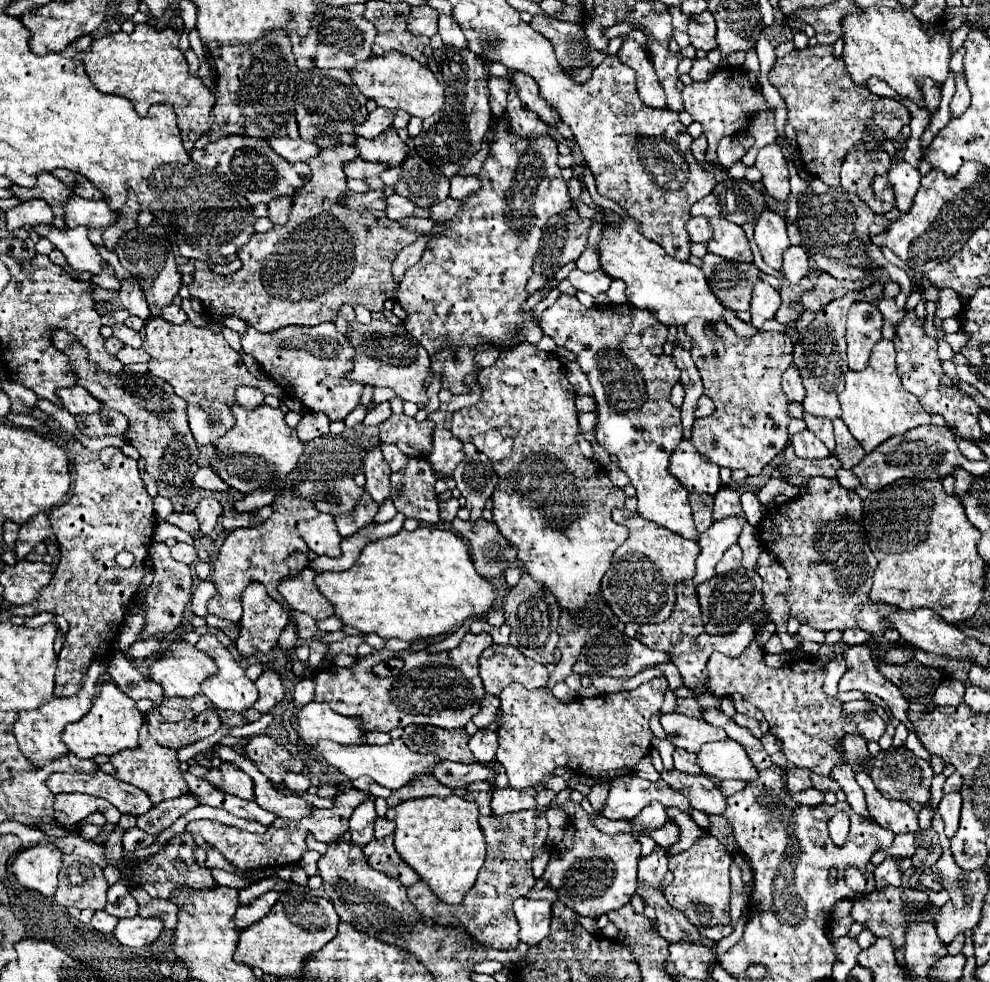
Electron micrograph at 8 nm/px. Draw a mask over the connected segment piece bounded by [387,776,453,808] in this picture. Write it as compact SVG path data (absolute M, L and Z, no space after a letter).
M415 776L413 780L409 780L409 784L405 784L405 788L399 788L397 792L393 792L387 798L387 806L393 808L405 800L411 798L423 798L423 796L439 796L439 798L447 798L449 794L453 794L451 788L443 786L441 782L433 780L433 776Z

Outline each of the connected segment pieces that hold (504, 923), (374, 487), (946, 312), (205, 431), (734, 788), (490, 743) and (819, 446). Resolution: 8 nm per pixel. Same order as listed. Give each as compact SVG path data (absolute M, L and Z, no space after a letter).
M521 810L505 816L479 816L479 826L487 842L487 858L479 870L477 882L465 894L465 900L459 906L449 906L437 902L425 882L417 882L407 888L409 902L423 914L435 920L441 926L461 926L477 942L497 948L511 950L519 944L519 924L513 916L515 898L525 896L535 886L535 876L531 872L531 860L535 850L545 844L547 838L547 818L543 810Z
M373 446L367 452L363 466L365 466L365 476L367 476L365 490L373 496L373 500L377 504L383 504L383 500L389 496L389 490L391 490L391 486L389 486L391 470L385 464L385 458L383 458L379 446Z
M941 290L939 308L937 308L937 314L934 316L934 325L939 331L943 332L941 325L945 318L955 318L963 308L961 302L953 300L953 298L955 298L955 294L951 290Z
M213 402L209 404L209 408L189 406L189 428L197 444L213 444L233 424L235 424L235 418L231 410L221 402Z
M723 780L719 784L719 788L723 790L723 796L729 796L729 794L735 794L735 792L743 790L745 788L745 782L741 782L741 780Z
M491 724L485 730L477 730L475 736L471 736L469 740L469 748L475 754L475 758L481 764L487 764L495 758L497 752L497 732L495 732L495 724Z
M803 430L795 436L791 436L791 446L795 448L795 454L801 458L827 458L829 450L825 444L809 430Z

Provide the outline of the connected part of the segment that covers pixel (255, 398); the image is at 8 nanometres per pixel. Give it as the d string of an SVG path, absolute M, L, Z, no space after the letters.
M241 386L237 388L237 402L243 408L255 408L259 404L263 404L265 394L259 388L251 388L251 386Z

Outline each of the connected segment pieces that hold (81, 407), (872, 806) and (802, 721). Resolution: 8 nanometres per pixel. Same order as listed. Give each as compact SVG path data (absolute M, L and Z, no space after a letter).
M73 386L73 388L61 388L61 392L57 392L61 404L65 410L69 410L71 414L83 414L83 412L97 412L101 402L97 398L93 398L85 388L81 386Z
M865 772L855 774L855 780L865 790L865 802L867 802L867 808L869 808L869 816L879 826L891 828L895 834L903 834L903 832L919 834L917 814L911 810L911 806L907 802L883 798L877 792L877 788L873 786L873 780Z
M753 640L737 658L727 658L713 652L707 662L707 670L709 690L715 696L725 698L741 694L747 702L751 702L765 714L771 732L783 742L783 754L797 768L809 768L815 774L829 776L833 766L843 762L835 746L843 740L847 732L861 732L867 742L879 740L885 732L885 722L875 712L857 712L851 720L843 718L841 702L823 692L825 670L819 668L813 658L791 662L781 668L769 668L763 662L763 648L757 644L757 640Z

